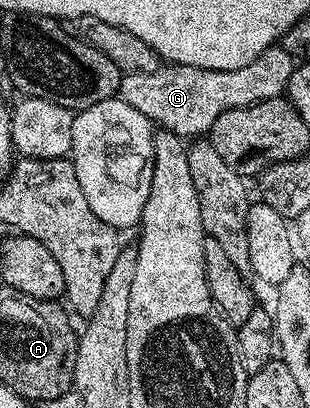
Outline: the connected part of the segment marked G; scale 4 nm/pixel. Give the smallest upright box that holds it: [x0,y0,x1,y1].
[117,45,294,139]

